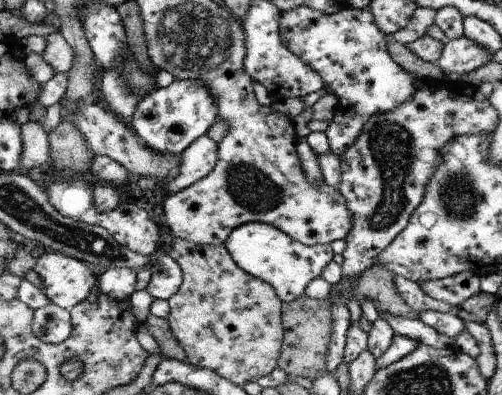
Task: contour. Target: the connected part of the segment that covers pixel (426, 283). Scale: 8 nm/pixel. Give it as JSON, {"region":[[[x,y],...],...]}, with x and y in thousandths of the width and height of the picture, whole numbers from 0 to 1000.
{"region":[[[916,689],[884,706],[845,709],[833,714],[851,749],[896,770],[916,775],[944,744],[956,744],[956,701],[940,689]]]}

